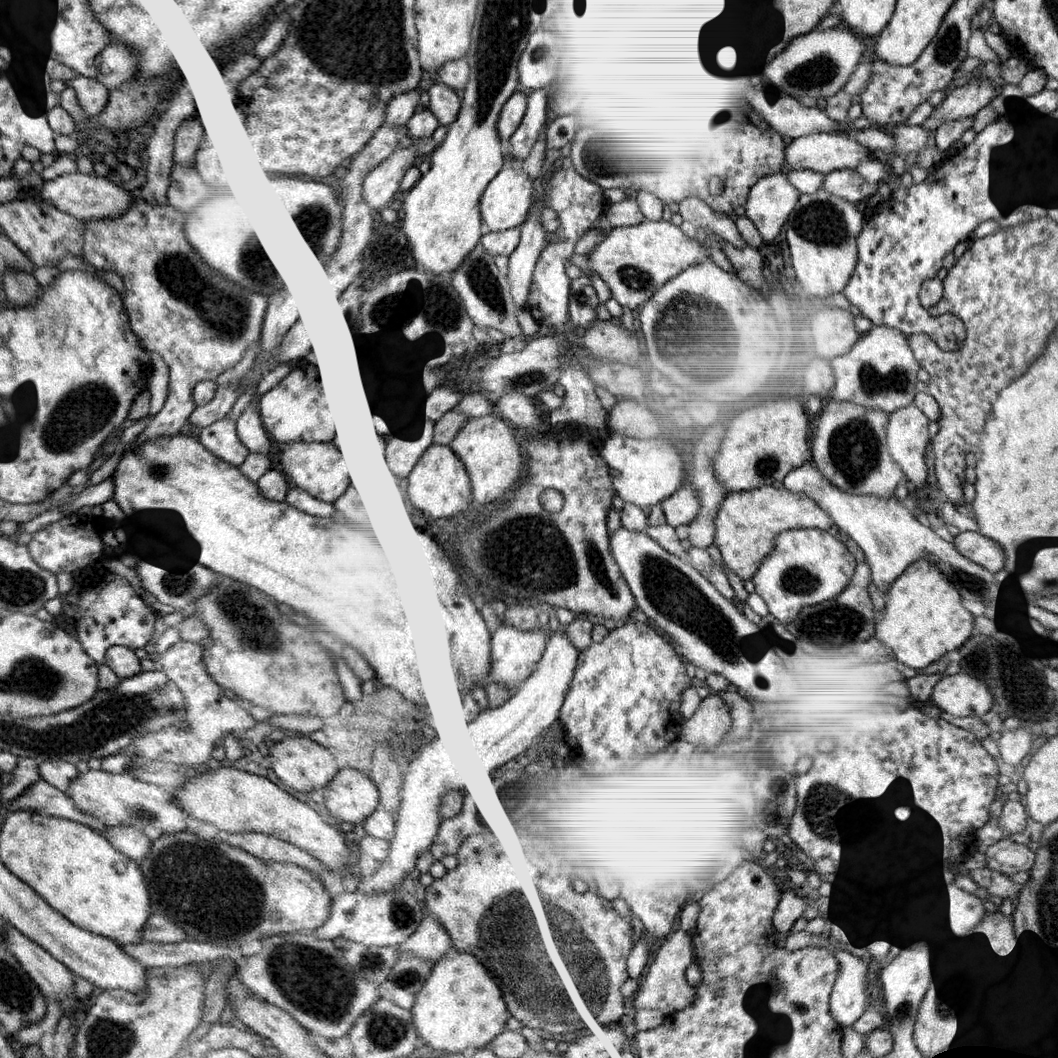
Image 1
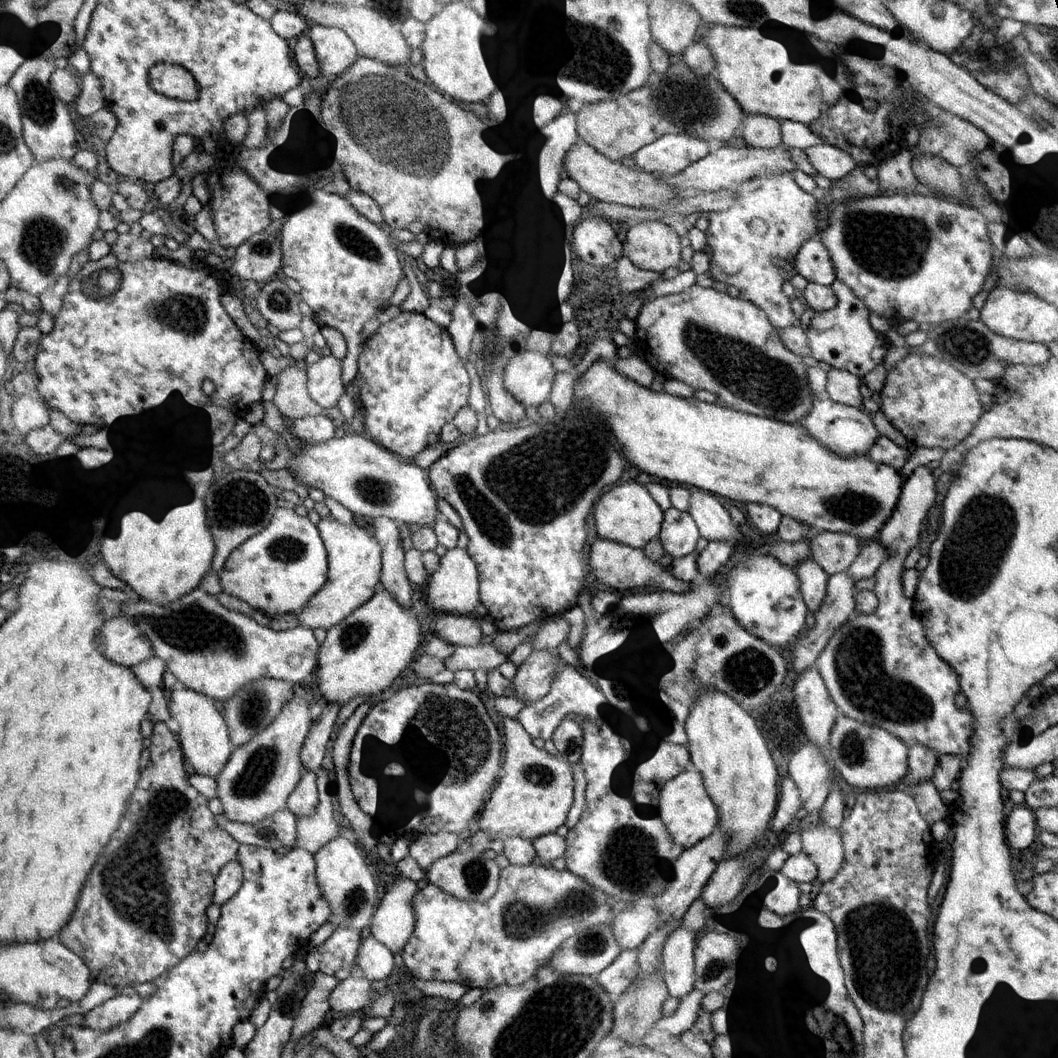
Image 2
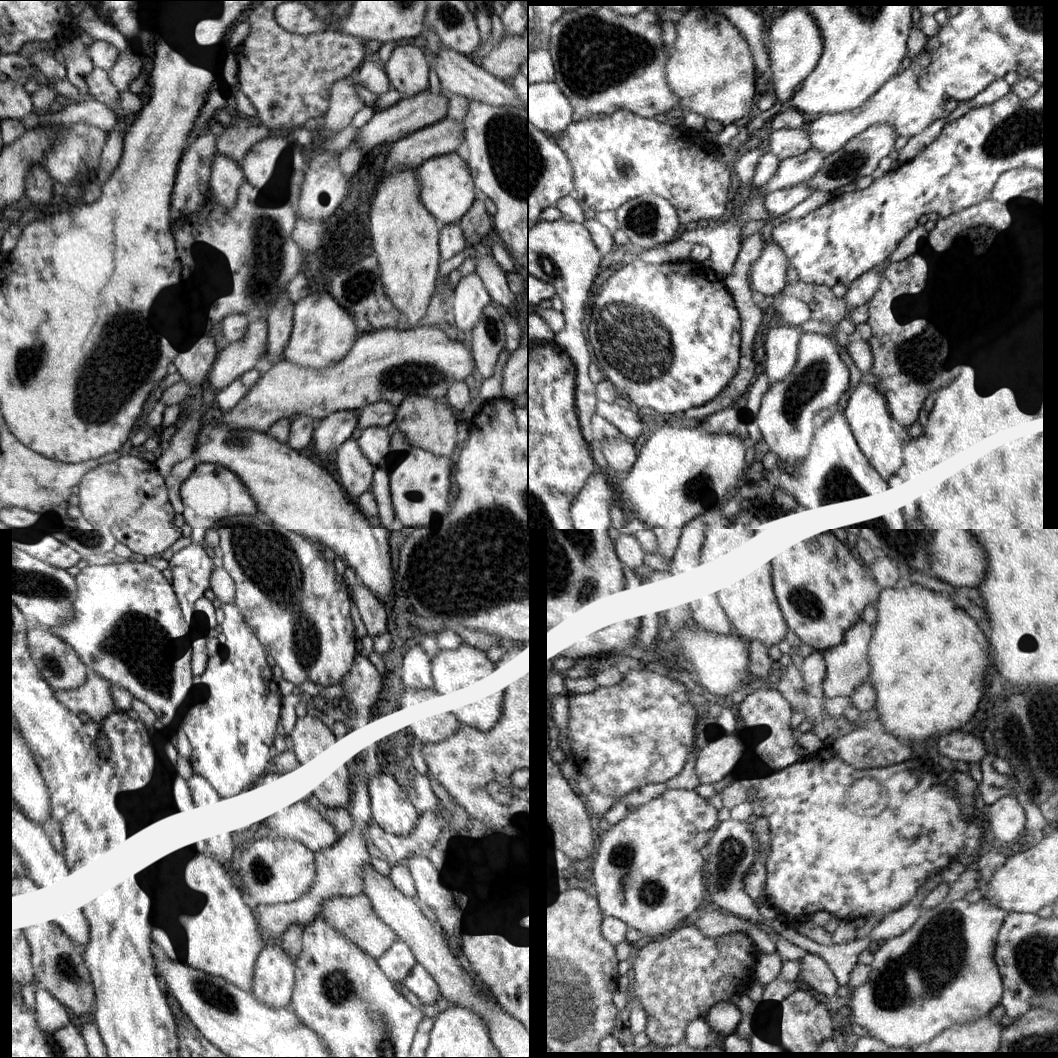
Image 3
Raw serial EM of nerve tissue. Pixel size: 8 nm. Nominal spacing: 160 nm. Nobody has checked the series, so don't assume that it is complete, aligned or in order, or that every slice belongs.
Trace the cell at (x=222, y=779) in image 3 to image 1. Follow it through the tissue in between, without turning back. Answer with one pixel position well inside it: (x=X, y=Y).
(x=212, y=715)

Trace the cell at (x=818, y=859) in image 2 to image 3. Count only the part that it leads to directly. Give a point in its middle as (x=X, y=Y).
(x=344, y=100)

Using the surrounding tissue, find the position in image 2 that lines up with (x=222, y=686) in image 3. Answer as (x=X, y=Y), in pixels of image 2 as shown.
(x=775, y=246)

